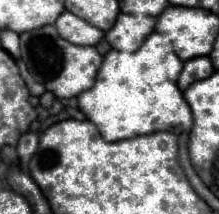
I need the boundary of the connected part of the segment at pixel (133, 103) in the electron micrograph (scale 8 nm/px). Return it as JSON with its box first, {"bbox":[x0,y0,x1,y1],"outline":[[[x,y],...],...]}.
{"bbox":[78,32,192,142],"outline":[[[152,32],[132,54],[110,50],[98,70],[96,84],[78,96],[78,106],[86,118],[96,124],[106,142],[170,128],[174,134],[182,134],[192,128],[192,112],[176,86],[180,72],[182,60],[170,46],[166,46],[162,34]]]}

